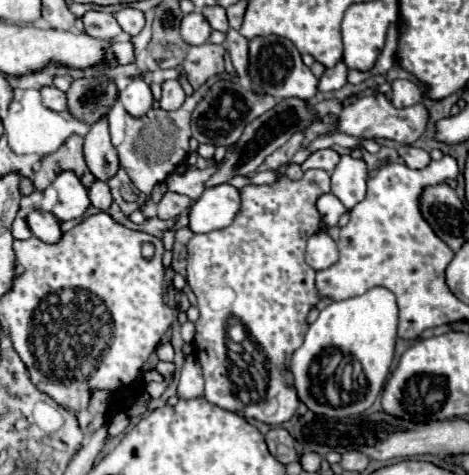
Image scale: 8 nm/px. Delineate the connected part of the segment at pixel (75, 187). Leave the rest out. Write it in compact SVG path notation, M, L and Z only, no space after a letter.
M69 170L61 172L53 180L53 184L46 188L44 195L49 196L49 193L58 194L58 202L55 204L55 208L51 210L57 220L81 218L91 204L87 190L83 188L83 184L75 176L75 172L69 172Z

